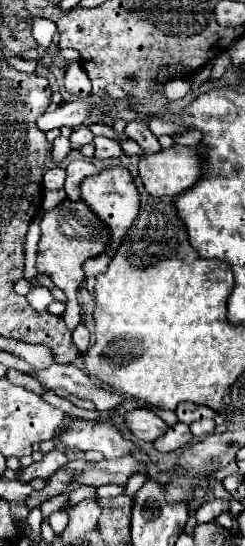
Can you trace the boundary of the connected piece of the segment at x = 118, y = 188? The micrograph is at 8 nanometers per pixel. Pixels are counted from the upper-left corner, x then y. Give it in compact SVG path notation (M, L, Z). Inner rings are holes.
M110 167L110 169L104 169L100 171L98 175L94 177L88 177L84 183L82 183L82 201L86 201L92 209L92 213L96 213L96 217L100 217L100 221L104 221L106 229L110 231L110 245L106 249L106 253L100 253L96 255L94 259L86 261L84 263L84 273L86 273L86 289L88 293L92 293L94 289L94 283L96 283L96 275L98 273L104 273L104 269L108 269L108 261L112 261L116 249L118 249L118 243L126 237L128 229L132 227L132 223L136 221L136 215L138 215L138 191L136 191L136 185L128 173L128 169L124 167Z

